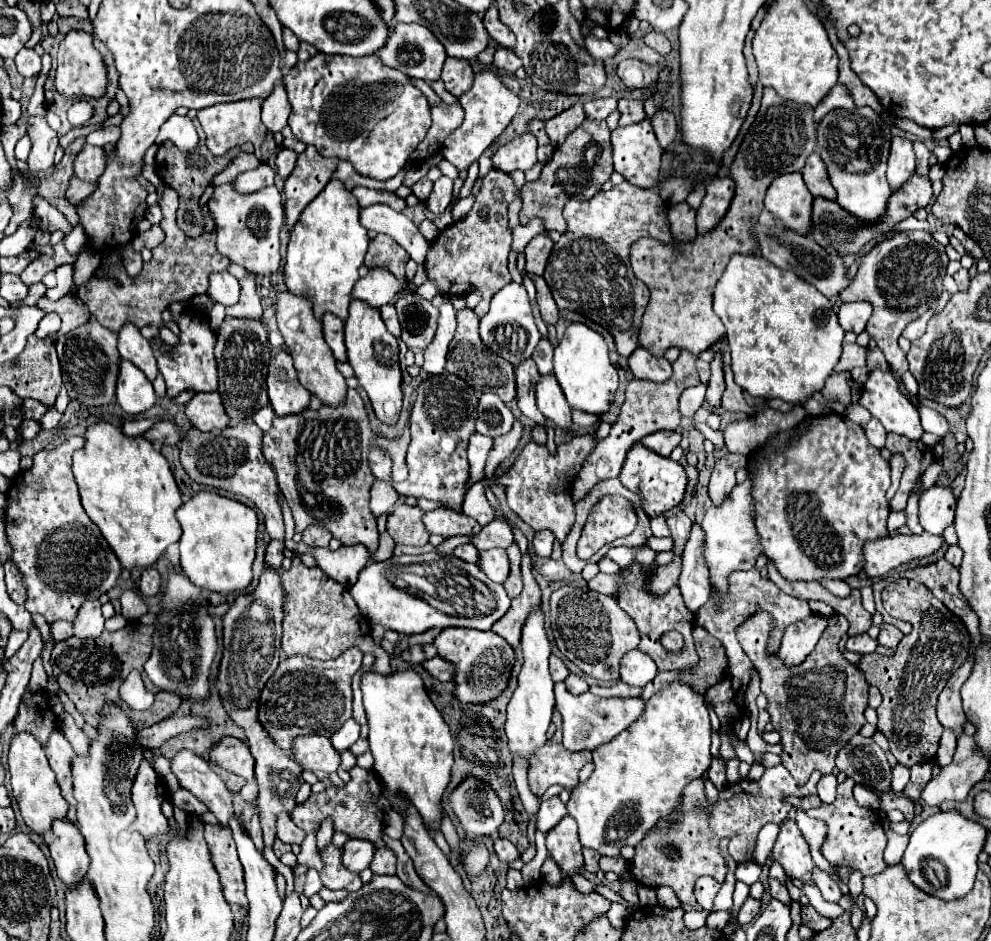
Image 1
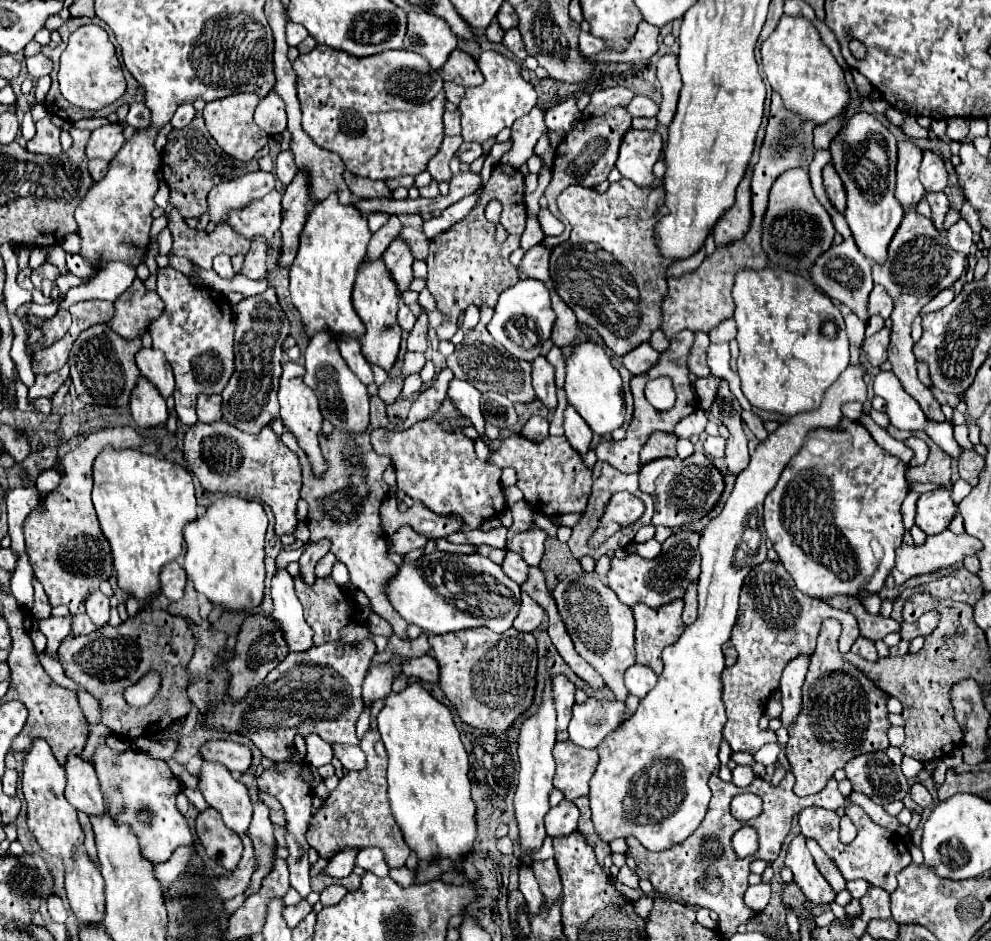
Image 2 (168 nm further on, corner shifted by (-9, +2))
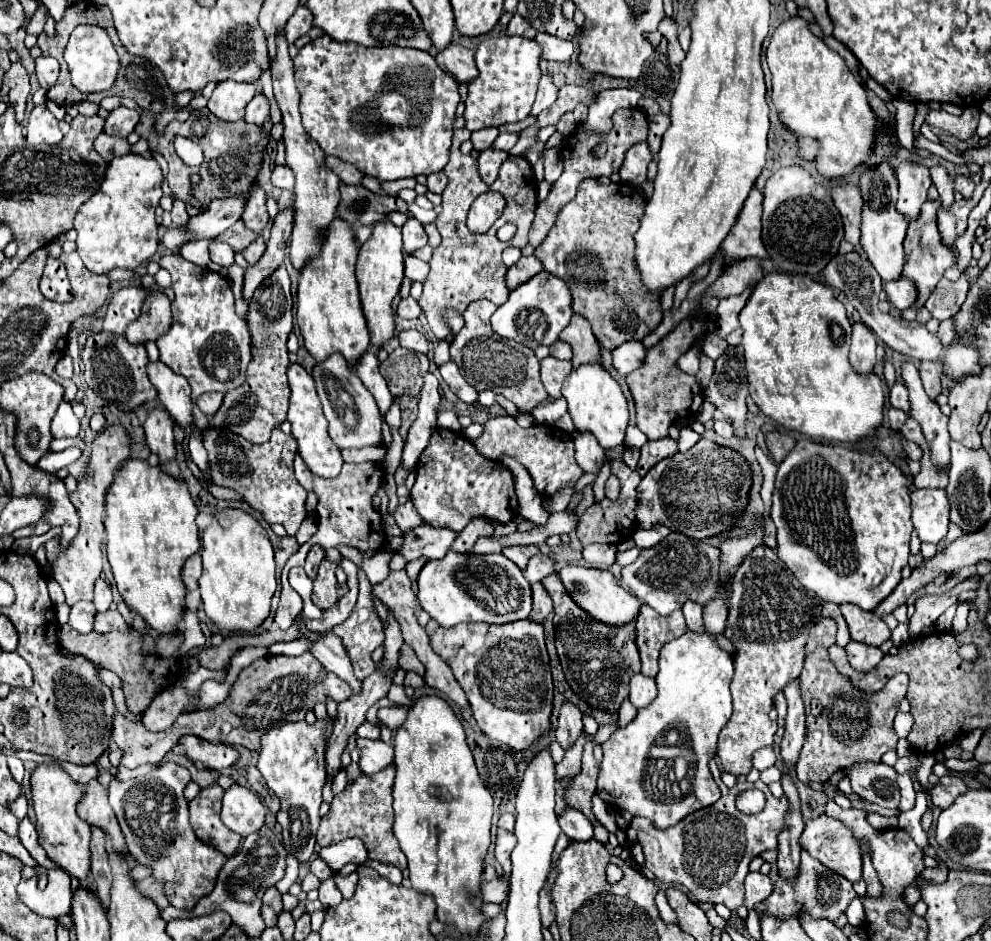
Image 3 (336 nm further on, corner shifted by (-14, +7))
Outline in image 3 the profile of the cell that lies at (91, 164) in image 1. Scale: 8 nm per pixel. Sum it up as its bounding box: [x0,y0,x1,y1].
[104,107,140,137]

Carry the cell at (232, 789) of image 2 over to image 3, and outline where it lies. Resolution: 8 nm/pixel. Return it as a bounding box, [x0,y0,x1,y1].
[222,785,268,837]

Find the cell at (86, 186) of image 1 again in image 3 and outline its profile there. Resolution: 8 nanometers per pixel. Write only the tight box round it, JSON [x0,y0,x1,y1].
[94,133,130,161]

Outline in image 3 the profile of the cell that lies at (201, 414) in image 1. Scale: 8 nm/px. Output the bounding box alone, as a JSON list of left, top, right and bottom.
[196,393,224,417]

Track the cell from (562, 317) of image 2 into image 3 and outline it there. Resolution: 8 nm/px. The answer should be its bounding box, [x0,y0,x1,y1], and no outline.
[560,313,600,369]

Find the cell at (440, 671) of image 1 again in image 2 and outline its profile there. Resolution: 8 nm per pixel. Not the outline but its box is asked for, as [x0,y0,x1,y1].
[403,656,439,682]

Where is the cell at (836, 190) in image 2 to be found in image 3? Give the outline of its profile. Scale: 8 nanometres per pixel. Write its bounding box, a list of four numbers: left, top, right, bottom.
[832,185,864,255]

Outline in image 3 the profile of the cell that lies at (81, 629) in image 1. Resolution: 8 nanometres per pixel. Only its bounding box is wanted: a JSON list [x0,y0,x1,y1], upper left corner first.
[94,579,112,613]

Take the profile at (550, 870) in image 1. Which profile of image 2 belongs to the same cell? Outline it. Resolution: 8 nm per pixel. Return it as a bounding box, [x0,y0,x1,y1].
[535,858,563,906]

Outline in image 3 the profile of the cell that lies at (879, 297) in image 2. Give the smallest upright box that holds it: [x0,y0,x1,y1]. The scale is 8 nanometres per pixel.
[884,277,916,311]

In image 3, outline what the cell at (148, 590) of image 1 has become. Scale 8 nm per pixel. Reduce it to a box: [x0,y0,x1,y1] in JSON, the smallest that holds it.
[182,553,202,589]

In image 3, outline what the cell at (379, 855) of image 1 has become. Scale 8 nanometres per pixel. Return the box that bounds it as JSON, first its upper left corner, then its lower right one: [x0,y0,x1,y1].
[318,839,366,873]

